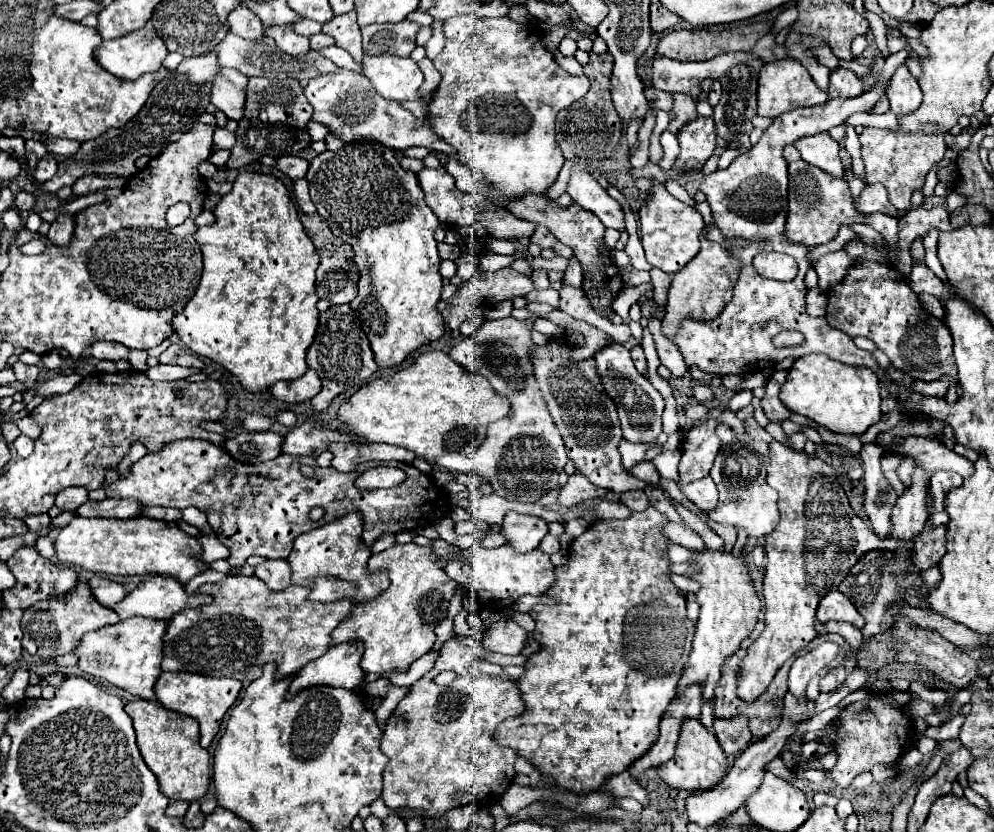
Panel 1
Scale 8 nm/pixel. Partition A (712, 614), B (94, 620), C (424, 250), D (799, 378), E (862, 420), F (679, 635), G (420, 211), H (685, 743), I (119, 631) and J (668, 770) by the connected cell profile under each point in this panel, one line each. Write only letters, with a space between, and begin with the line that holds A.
A
B
C G
D E
F
H J
I

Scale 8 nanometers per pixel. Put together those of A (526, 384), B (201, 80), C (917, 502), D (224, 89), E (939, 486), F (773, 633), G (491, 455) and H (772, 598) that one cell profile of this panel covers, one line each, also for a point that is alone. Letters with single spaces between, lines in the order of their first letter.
A G
B
C
D
E
F H

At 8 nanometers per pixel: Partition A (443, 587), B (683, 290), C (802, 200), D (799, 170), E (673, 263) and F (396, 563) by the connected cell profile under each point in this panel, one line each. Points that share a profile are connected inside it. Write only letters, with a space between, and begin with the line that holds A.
A F
B
C D
E

